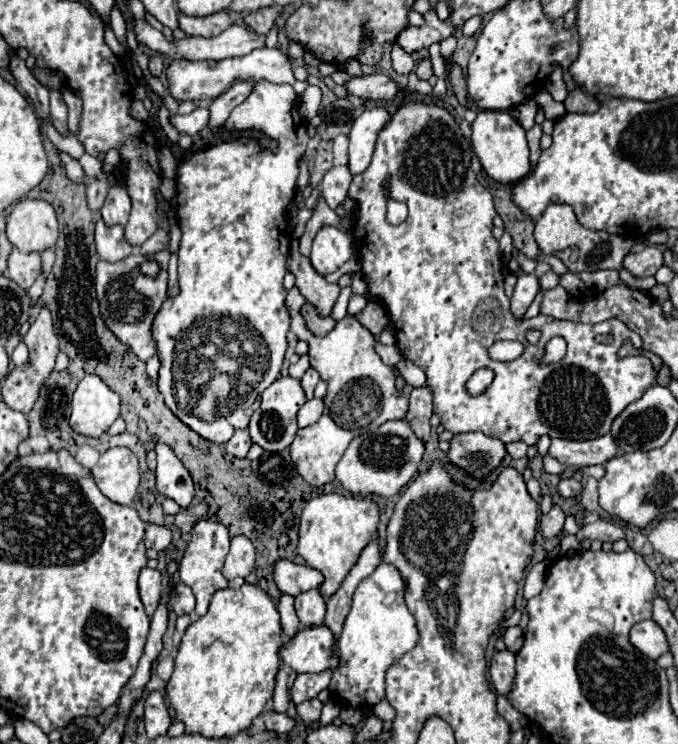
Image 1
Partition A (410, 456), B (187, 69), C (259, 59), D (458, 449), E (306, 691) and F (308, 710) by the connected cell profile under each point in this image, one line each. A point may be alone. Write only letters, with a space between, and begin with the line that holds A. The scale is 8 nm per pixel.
A
B C
D
E
F

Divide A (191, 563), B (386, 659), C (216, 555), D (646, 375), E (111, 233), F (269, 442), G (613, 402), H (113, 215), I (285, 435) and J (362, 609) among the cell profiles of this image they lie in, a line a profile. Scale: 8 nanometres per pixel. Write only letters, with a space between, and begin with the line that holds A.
A C
B J
D G
E
F I
H

